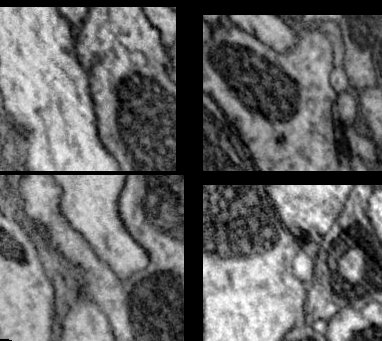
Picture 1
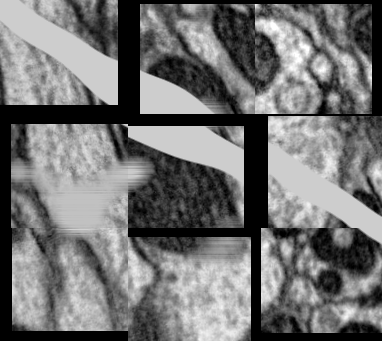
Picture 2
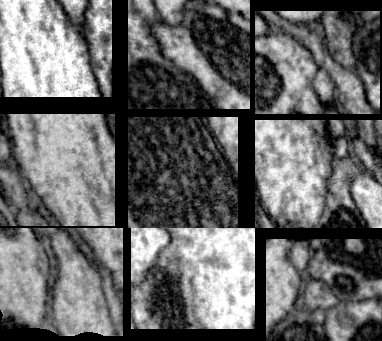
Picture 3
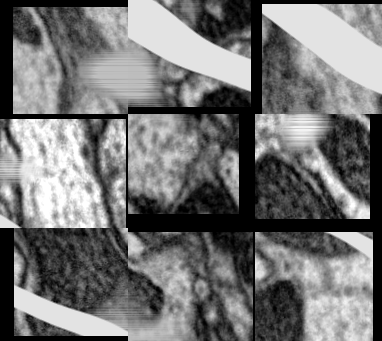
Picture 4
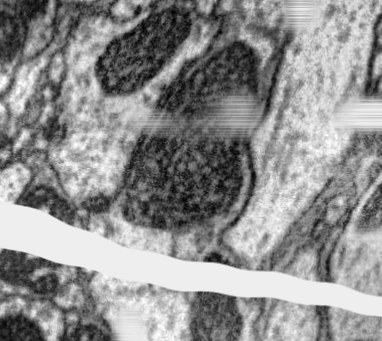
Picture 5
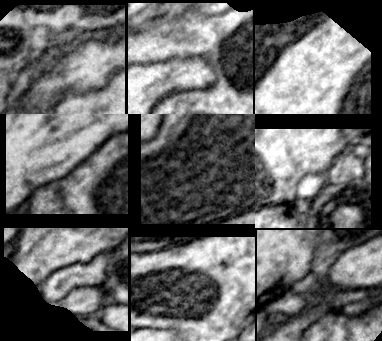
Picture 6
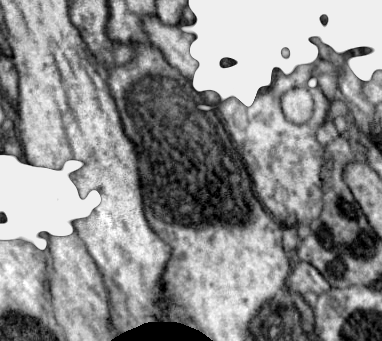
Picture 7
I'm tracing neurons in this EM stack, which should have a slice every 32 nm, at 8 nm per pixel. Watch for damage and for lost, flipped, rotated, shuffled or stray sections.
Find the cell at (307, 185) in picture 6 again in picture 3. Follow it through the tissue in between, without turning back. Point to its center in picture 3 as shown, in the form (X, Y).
(300, 255)

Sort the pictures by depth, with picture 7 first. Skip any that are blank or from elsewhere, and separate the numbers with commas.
7, 2, 3, 5, 4, 1, 6

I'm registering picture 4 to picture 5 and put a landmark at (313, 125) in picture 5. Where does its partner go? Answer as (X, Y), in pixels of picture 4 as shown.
(343, 11)

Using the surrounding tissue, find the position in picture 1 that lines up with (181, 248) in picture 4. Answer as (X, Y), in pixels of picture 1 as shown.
(320, 37)

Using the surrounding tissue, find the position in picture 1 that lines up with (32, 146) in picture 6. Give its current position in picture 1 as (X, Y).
(43, 81)

